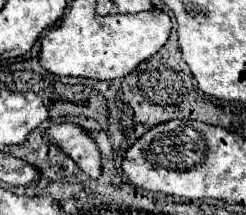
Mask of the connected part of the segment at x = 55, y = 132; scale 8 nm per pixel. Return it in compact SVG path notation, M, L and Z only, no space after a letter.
M53 124L47 130L47 140L55 142L77 166L91 178L101 176L101 152L89 132L79 124Z

